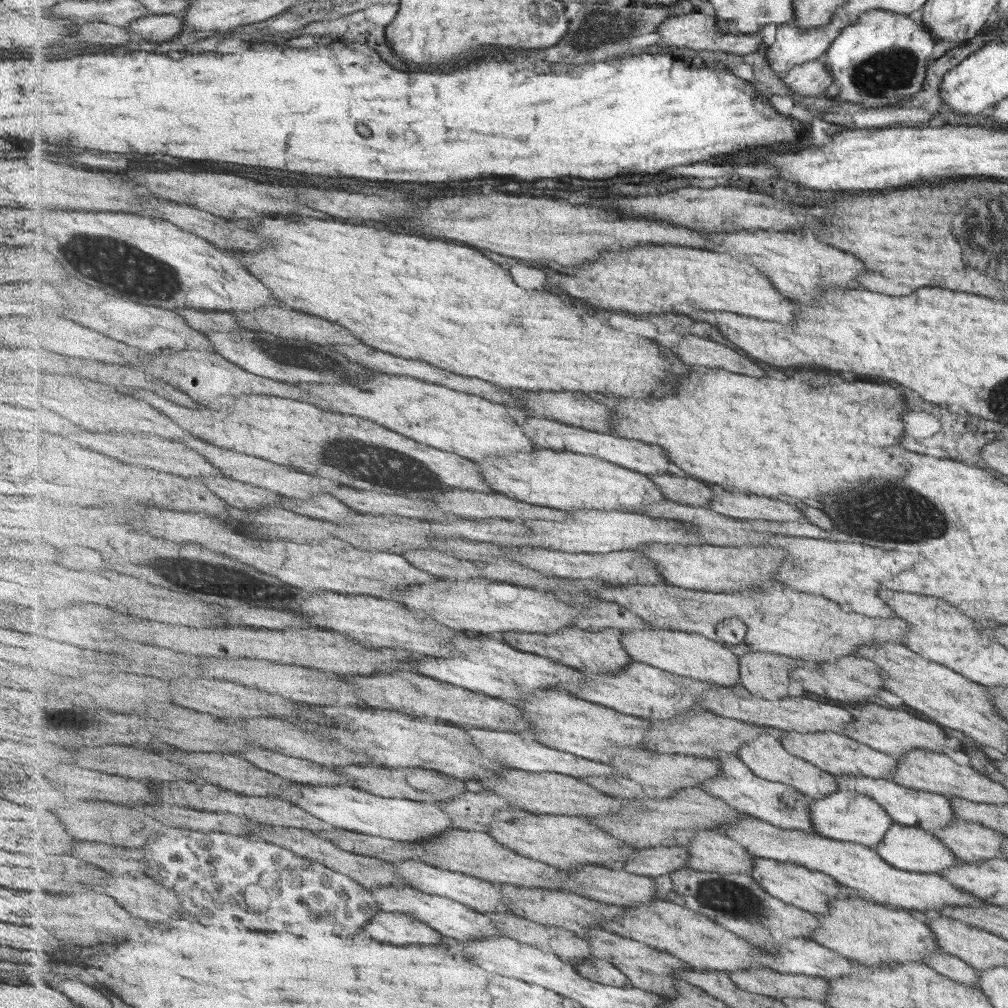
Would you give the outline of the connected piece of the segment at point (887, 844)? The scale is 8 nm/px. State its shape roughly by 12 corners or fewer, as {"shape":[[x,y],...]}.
{"shape":[[893,823],[875,850],[892,867],[939,874],[961,863],[920,826]]}

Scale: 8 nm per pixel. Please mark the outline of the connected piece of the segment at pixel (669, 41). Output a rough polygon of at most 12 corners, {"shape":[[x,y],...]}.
{"shape":[[677,15],[658,28],[661,46],[748,55],[762,32],[723,33],[715,15]]}

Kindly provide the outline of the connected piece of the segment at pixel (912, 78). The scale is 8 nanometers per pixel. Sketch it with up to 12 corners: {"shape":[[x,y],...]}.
{"shape":[[868,10],[825,54],[838,100],[869,109],[920,92],[936,42]]}

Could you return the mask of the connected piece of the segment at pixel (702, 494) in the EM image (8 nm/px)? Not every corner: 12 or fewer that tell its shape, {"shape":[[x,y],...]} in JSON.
{"shape":[[679,472],[649,476],[668,501],[708,508],[705,481]]}

